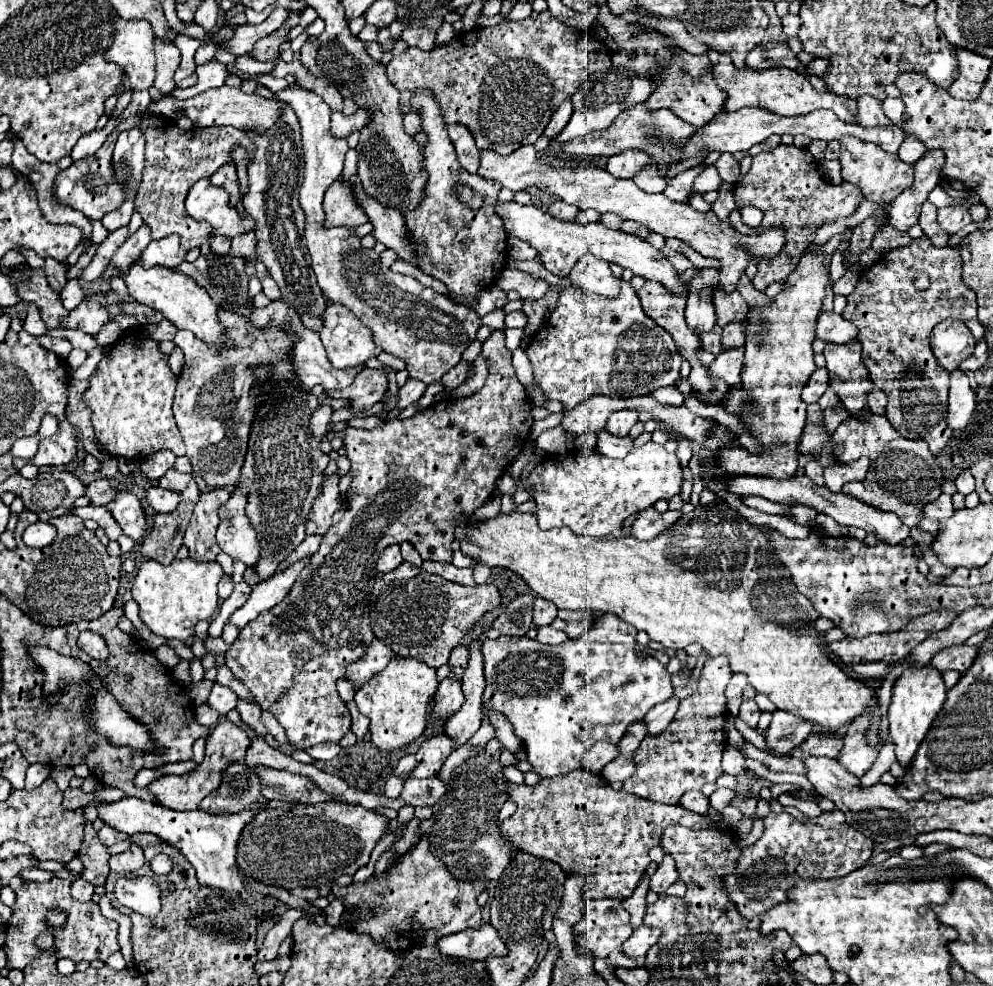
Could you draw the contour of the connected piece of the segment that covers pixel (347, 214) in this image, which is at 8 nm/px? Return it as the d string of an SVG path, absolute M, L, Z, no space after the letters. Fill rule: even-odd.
M336 181L328 189L326 199L324 199L324 211L328 215L328 219L326 219L328 227L338 227L338 225L358 227L358 225L364 225L366 221L370 221L368 215L358 205L352 185L346 181Z

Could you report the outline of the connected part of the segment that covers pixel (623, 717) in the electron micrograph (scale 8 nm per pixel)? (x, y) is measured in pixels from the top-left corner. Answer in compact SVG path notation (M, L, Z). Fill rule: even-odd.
M610 613L598 617L584 637L574 641L568 639L560 645L542 645L536 639L508 635L488 639L482 647L486 677L482 703L510 721L516 737L528 753L528 763L538 775L554 777L576 771L582 767L584 753L594 743L618 743L632 721L644 719L654 705L672 697L670 673L666 667L654 657L640 657L636 647L636 629L632 629L632 625L624 625L624 621Z

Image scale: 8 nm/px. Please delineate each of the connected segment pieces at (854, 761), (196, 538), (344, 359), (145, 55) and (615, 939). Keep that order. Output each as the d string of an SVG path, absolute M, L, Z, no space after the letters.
M862 713L860 717L856 717L844 733L844 747L838 755L838 761L850 771L856 773L858 777L862 777L864 773L870 771L872 763L878 757L880 747L878 745L870 745L866 735L868 733L868 713Z
M214 489L200 495L192 513L190 525L184 533L184 547L194 561L216 561L220 547L216 543L216 529L220 525L218 509L230 497L226 489Z
M328 303L324 315L320 317L322 319L322 329L318 331L324 347L326 347L326 353L332 361L332 365L336 369L344 369L344 367L356 367L356 365L362 365L366 363L370 357L378 357L380 355L380 347L374 345L374 339L372 339L372 329L368 329L366 325L360 323L360 319L354 317L354 313L340 305L340 303Z
M118 15L112 17L112 27L116 29L116 33L114 33L112 47L104 55L106 61L112 61L126 71L132 89L150 89L156 79L156 55L154 55L152 27L148 25L148 21L124 21Z
M588 901L584 907L584 917L574 925L574 933L580 935L580 947L584 953L606 959L614 967L640 967L642 959L630 959L622 951L622 943L632 935L630 913L622 909L620 901Z

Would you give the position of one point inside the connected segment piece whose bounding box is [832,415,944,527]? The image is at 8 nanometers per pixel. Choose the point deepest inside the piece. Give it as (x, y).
(904, 476)

